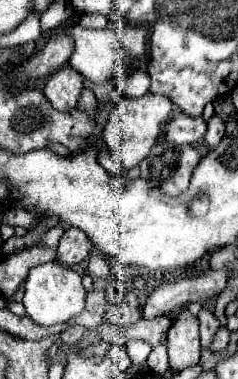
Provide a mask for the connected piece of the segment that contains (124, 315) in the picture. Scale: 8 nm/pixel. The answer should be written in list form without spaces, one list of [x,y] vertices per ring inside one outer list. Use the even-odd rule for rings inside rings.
[[[120,300],[118,304],[110,306],[106,316],[104,316],[104,322],[116,324],[116,326],[122,326],[122,328],[126,328],[126,326],[138,322],[138,320],[142,320],[142,310],[140,308],[130,308],[126,304],[126,300]]]

